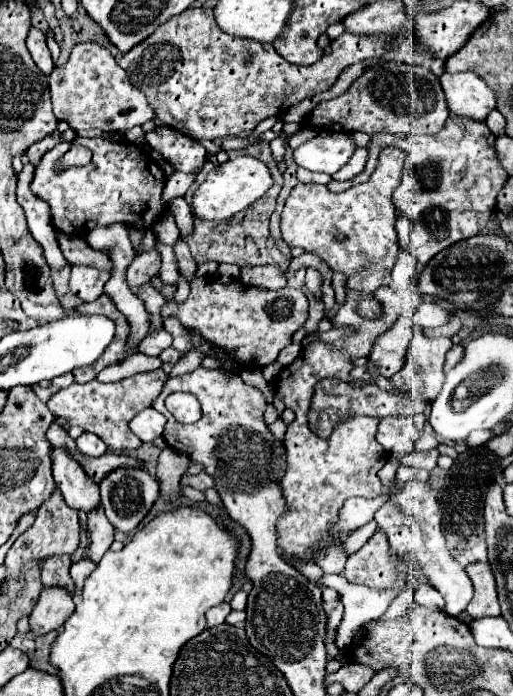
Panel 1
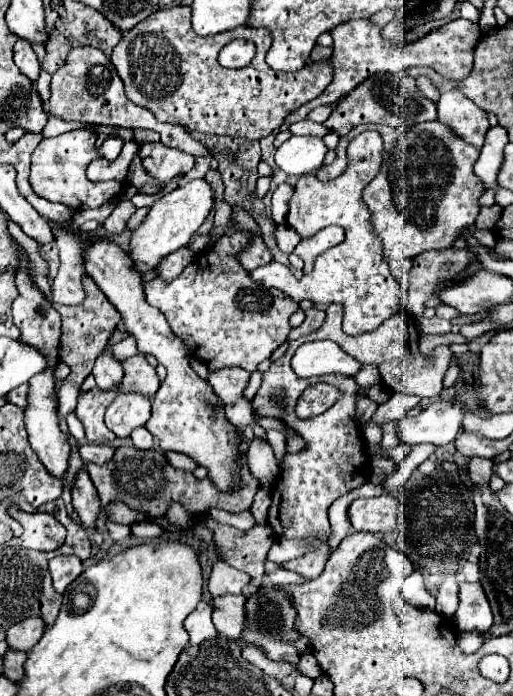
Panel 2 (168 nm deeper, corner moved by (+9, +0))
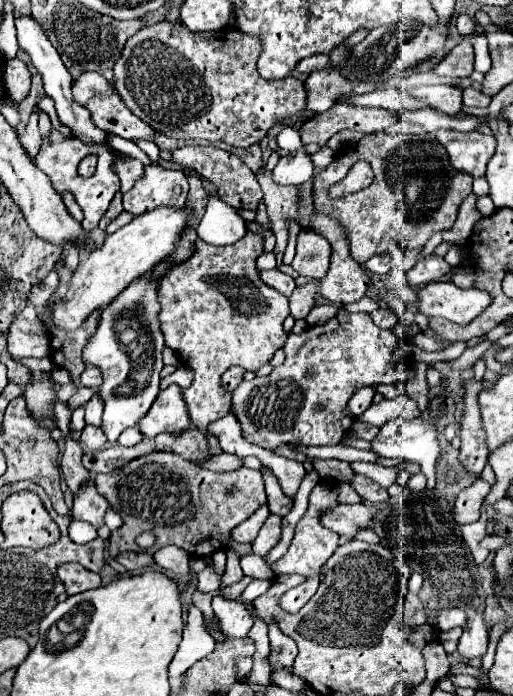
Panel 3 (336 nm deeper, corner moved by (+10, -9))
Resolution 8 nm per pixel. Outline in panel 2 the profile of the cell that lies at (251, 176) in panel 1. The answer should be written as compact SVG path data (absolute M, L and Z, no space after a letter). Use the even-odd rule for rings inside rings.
M205 179L189 181L181 187L177 187L175 191L169 191L163 197L159 197L151 205L145 221L131 231L127 253L129 253L135 269L137 271L155 269L163 257L189 245L193 233L199 229L199 225L205 221L205 217L211 209L213 209L213 189Z

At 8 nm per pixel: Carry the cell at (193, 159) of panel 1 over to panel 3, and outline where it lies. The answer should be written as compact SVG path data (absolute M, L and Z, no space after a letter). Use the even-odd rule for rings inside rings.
M160 162L144 166L144 174L134 188L124 194L124 210L134 216L154 210L158 206L184 206L188 194L188 180L182 170L164 168Z

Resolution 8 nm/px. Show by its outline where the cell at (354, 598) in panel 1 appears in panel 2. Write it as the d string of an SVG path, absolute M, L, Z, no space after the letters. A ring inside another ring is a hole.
M277 569L271 575L267 575L271 585L285 585L285 583L305 583L305 579L293 571L285 571L285 569Z

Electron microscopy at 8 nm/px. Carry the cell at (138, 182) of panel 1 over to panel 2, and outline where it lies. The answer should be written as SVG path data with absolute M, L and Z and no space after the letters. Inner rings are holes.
M81 127L51 139L43 139L33 151L33 159L31 159L29 181L35 193L47 201L65 203L73 209L97 209L105 201L117 197L125 185L117 181L89 181L87 165L99 157L105 157L107 161L115 161L123 149L123 139L111 135L103 141L99 149L95 147L95 141L97 141L97 133L91 127Z

